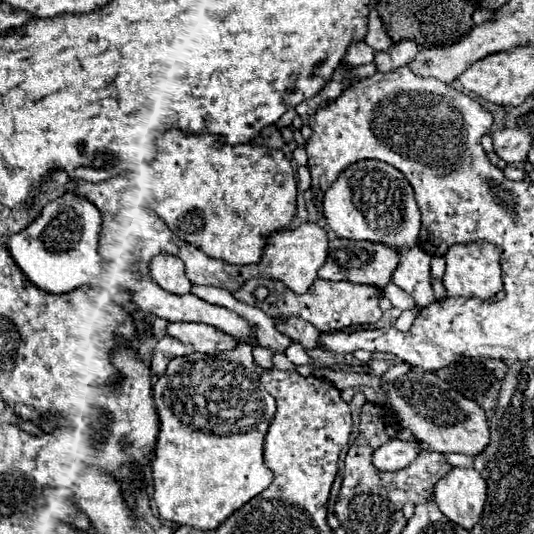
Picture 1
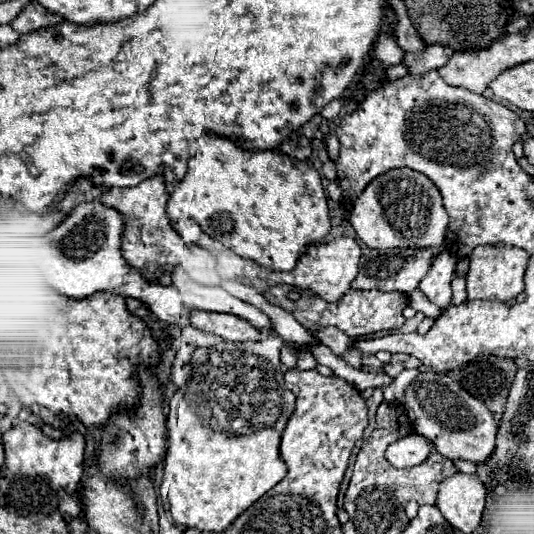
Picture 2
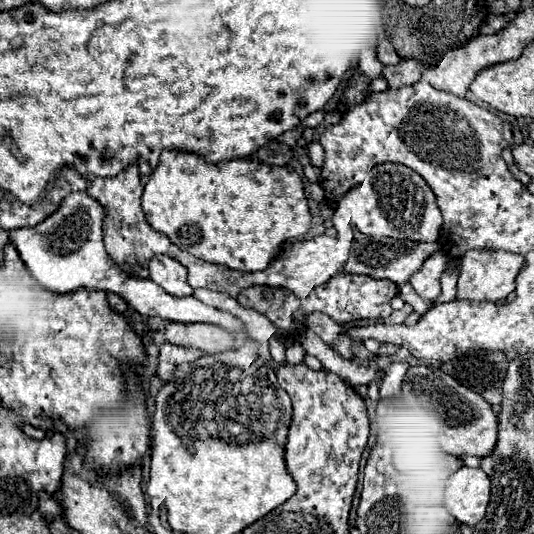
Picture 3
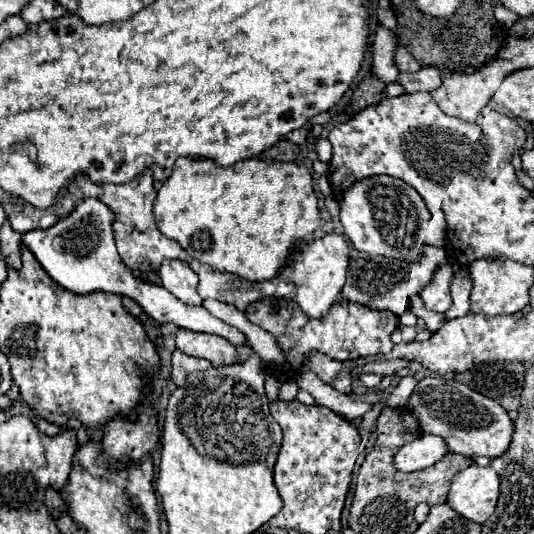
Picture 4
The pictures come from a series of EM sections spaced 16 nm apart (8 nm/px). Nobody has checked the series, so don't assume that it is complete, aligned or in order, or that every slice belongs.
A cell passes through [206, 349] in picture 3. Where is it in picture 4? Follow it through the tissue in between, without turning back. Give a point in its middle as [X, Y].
[214, 348]

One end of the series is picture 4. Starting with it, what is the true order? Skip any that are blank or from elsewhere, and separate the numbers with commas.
4, 3, 2, 1

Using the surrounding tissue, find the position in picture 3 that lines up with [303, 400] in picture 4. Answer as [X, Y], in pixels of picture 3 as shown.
[309, 364]

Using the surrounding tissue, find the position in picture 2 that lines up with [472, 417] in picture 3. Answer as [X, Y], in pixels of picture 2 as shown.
[474, 424]

